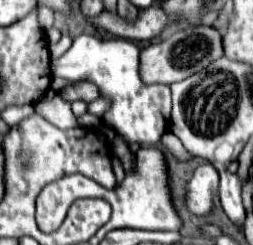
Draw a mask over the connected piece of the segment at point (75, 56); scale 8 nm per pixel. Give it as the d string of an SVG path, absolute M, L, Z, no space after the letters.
M81 34L73 38L71 48L61 56L51 60L53 76L59 76L71 84L91 82L99 88L101 98L111 100L111 108L101 116L101 120L111 126L127 144L157 146L161 136L169 130L171 118L171 92L165 84L145 84L139 76L139 48L131 40L123 38L97 38L91 34Z

